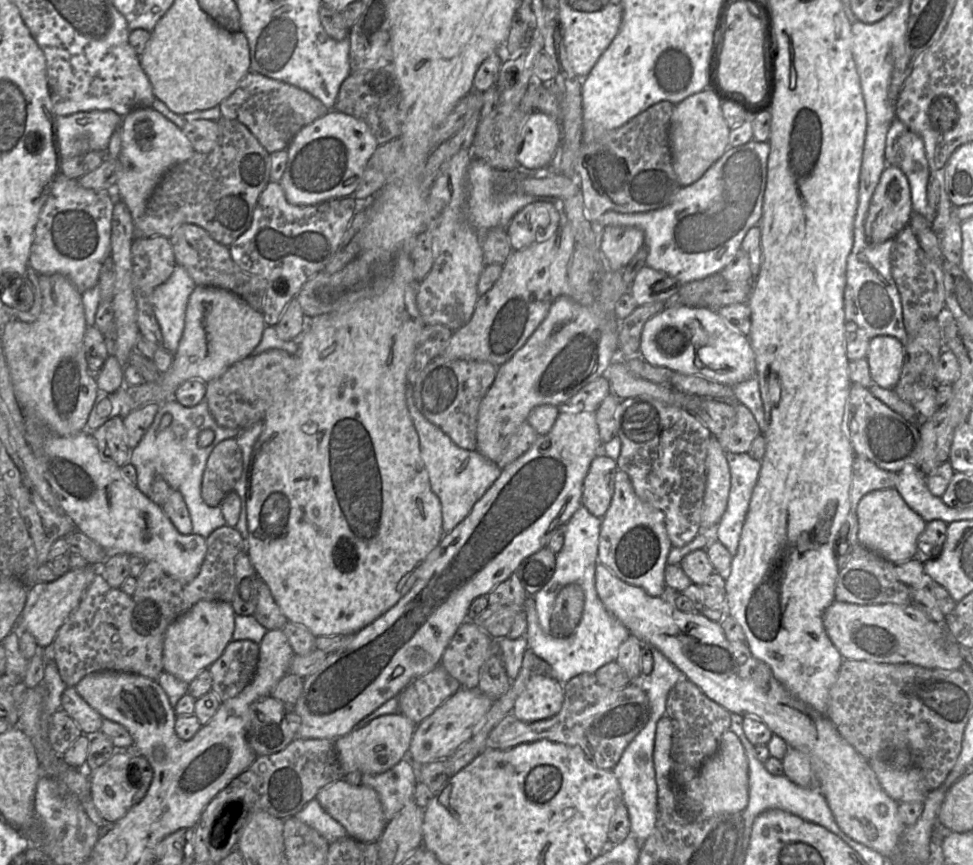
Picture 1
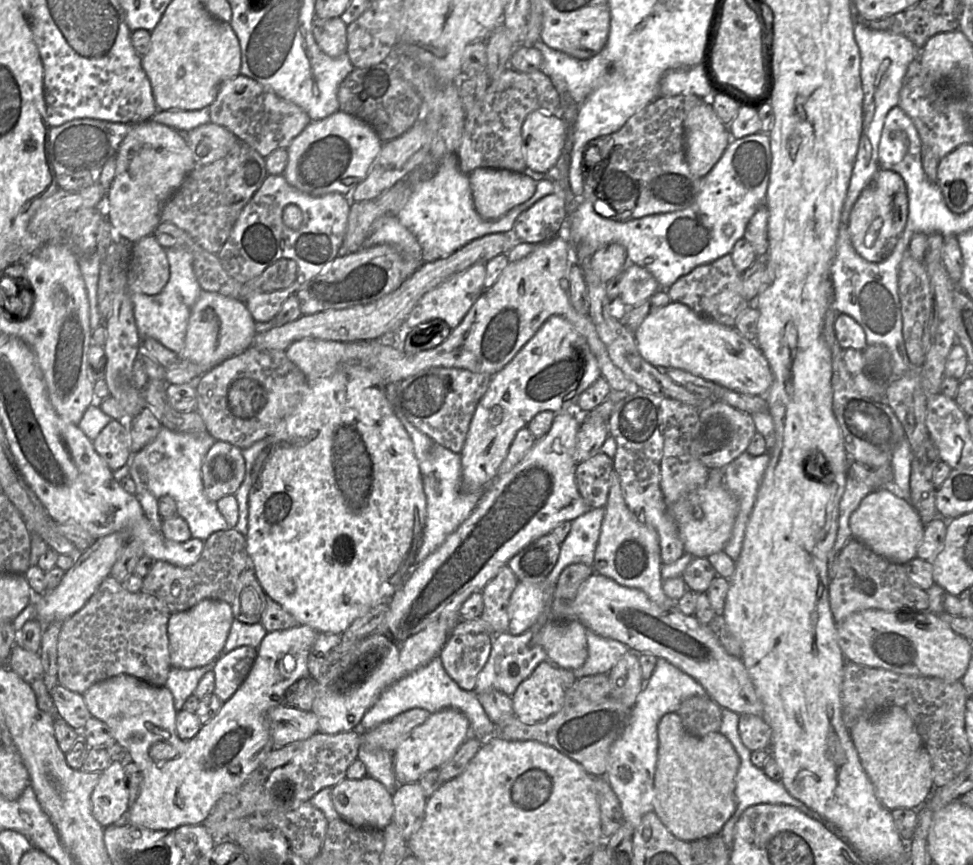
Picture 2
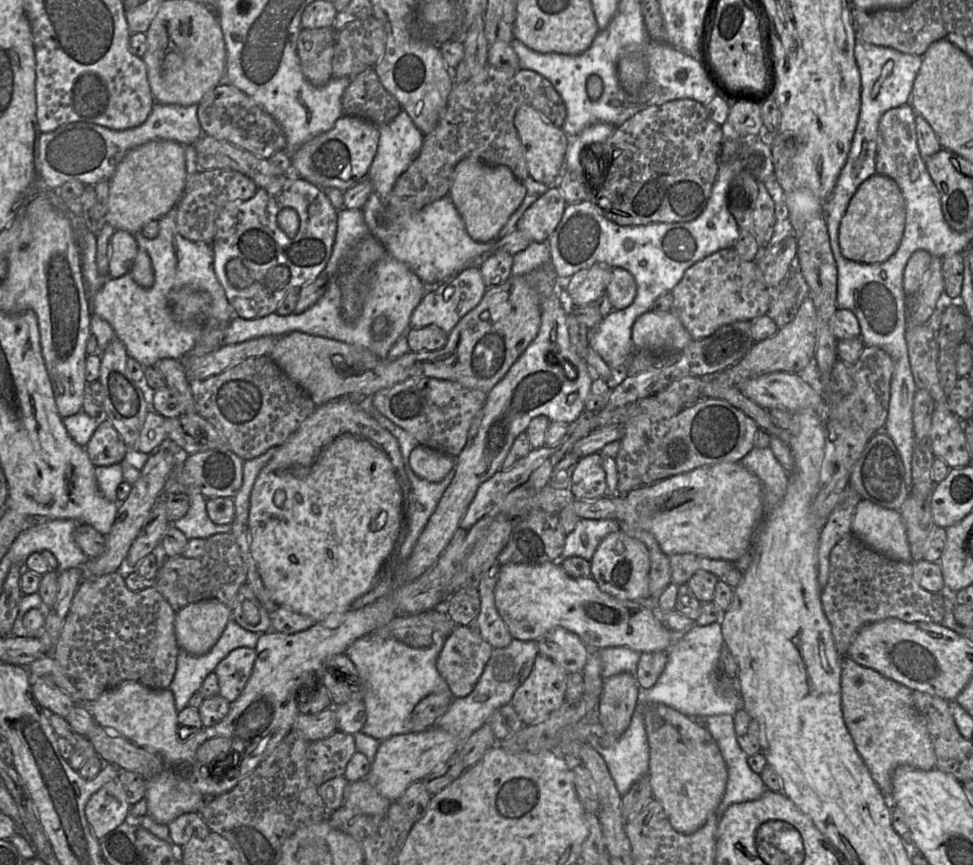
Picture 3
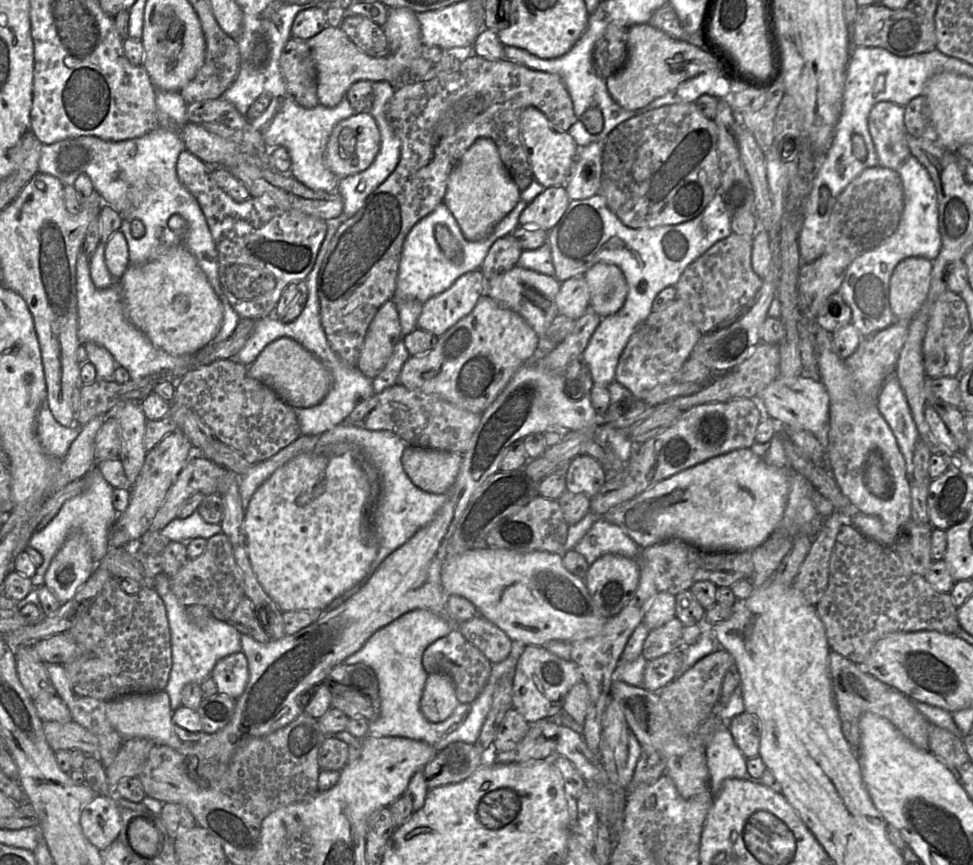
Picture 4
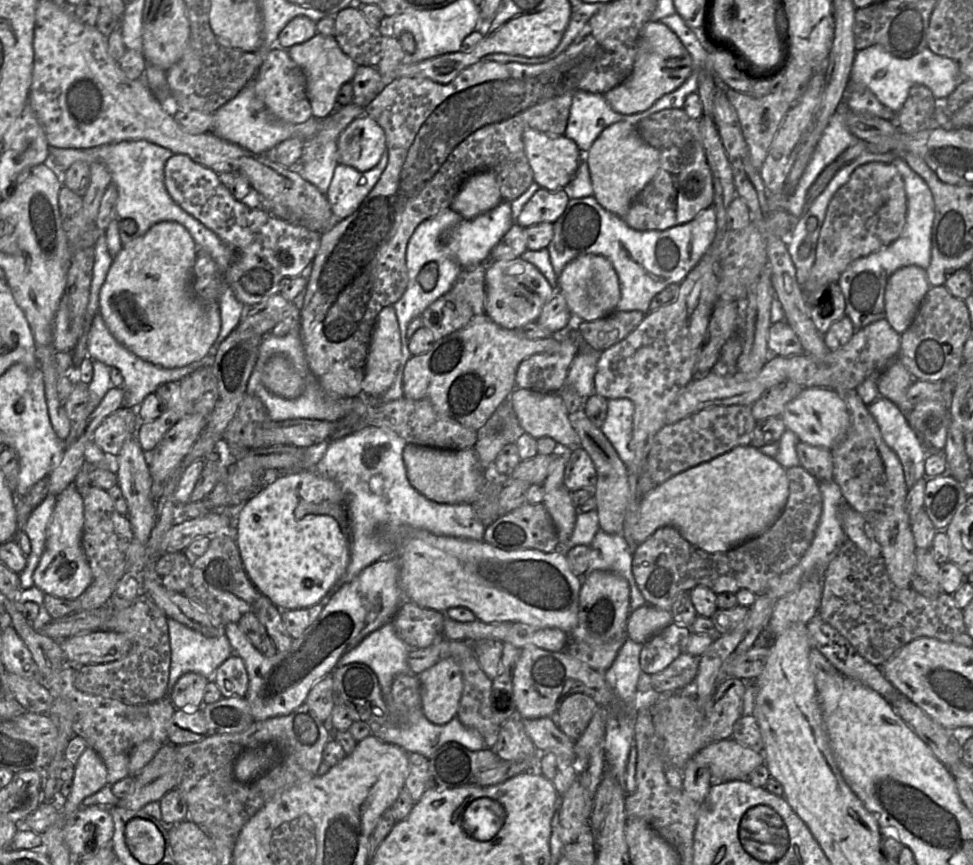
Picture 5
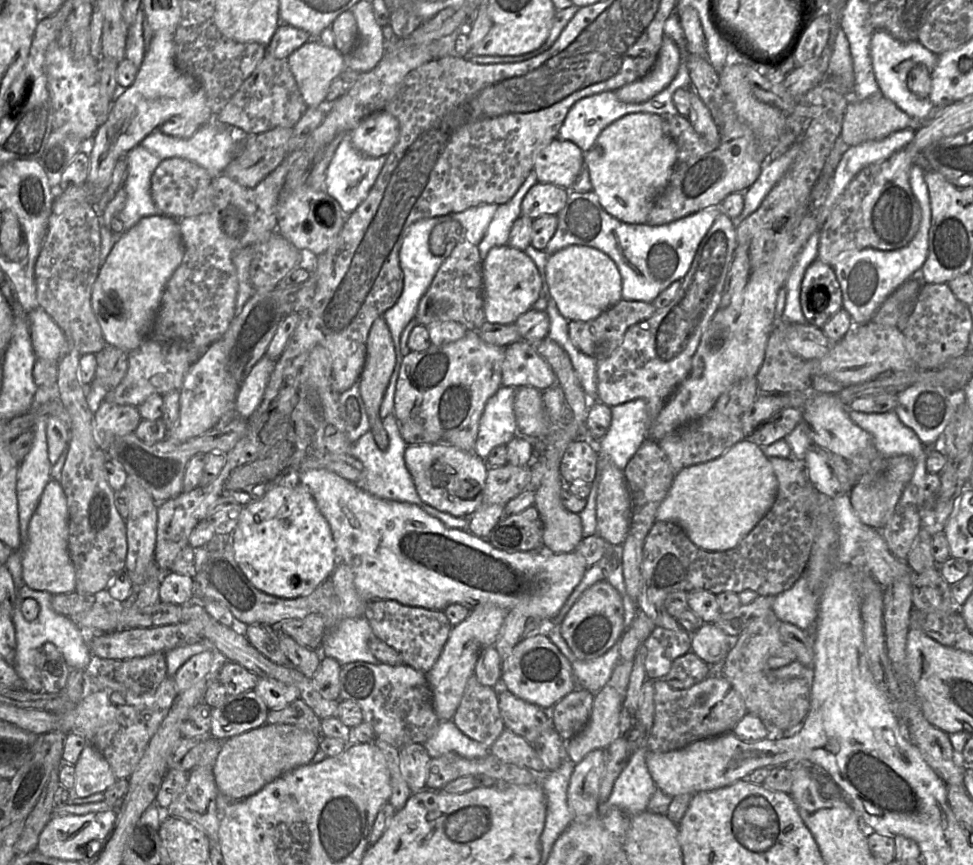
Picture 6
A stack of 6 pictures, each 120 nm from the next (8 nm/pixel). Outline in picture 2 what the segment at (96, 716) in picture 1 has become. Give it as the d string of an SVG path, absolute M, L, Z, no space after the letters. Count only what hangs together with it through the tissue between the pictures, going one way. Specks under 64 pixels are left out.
M59 683L52 689L50 695L56 708L56 715L80 732L88 719L92 717L83 696Z

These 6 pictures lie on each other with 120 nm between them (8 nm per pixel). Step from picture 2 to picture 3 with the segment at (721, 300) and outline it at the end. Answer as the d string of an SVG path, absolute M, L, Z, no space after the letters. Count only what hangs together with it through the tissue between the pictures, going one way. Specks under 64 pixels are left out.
M733 247L721 249L690 266L672 289L671 311L680 319L693 340L708 337L723 325L751 321L765 315L772 289L764 282L756 261L743 260Z

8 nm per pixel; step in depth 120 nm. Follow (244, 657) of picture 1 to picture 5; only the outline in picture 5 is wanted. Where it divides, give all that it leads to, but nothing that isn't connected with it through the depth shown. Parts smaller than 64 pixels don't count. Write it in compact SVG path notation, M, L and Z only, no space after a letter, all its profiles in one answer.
M233 654L226 659L216 670L212 679L219 687L223 697L245 697L249 678L243 659Z

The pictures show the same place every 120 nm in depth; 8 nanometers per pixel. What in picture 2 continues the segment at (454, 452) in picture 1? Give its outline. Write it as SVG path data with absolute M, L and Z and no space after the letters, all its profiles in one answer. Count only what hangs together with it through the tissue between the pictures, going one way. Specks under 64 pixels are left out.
M398 414L405 430L409 434L414 453L419 463L419 469L426 496L426 519L423 529L422 543L417 551L412 573L430 554L435 552L454 532L460 524L470 515L476 507L482 492L467 492L461 488L461 457L444 446L436 443L426 434L413 426L402 414Z

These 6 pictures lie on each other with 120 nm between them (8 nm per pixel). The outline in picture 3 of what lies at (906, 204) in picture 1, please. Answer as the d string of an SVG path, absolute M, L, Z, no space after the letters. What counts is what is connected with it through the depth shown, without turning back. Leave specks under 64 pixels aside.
M873 174L858 187L840 222L838 239L842 255L866 264L887 261L898 249L905 227L905 200L897 183Z

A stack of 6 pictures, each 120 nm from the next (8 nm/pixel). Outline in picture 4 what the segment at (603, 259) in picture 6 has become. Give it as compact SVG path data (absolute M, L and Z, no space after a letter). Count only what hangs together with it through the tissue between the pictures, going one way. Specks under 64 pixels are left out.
M596 263L583 274L583 277L590 292L589 310L604 318L615 314L624 305L628 286L619 267Z

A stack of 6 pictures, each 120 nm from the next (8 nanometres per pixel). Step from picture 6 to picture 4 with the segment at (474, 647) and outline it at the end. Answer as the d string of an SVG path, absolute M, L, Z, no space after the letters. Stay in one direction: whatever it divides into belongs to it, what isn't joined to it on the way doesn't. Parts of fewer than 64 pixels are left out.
M431 673L425 682L420 701L420 711L432 723L446 720L459 701L452 678L444 673Z

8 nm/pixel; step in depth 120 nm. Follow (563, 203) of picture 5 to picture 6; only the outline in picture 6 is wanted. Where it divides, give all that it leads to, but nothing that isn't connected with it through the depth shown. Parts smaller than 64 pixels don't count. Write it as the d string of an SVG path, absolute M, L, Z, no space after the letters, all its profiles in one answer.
M537 182L528 190L521 203L521 215L533 220L547 214L557 215L564 207L567 197L568 189Z

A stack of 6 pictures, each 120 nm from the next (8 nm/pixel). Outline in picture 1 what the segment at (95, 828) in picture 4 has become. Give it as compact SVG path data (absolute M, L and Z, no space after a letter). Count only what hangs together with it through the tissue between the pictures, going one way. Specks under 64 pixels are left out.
M133 749L116 750L103 765L90 772L90 797L100 816L116 823L135 804L139 776L131 778L128 765Z

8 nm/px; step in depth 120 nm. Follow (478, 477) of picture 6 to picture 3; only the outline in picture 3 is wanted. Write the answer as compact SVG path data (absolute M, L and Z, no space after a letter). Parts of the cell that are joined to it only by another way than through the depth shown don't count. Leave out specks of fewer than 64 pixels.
M417 445L410 453L413 472L429 482L441 481L456 466L456 459L425 445Z

